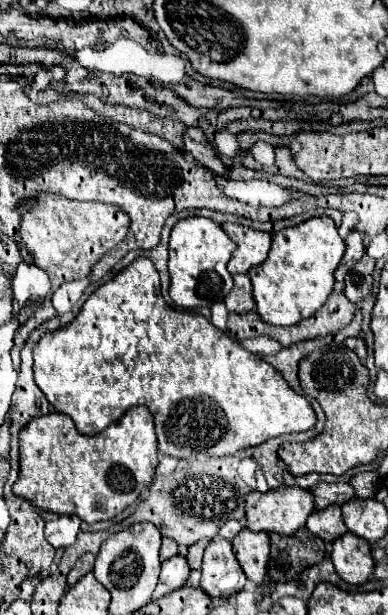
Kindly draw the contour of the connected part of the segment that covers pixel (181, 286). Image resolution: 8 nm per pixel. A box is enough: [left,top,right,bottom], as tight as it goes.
[169,216,237,310]

